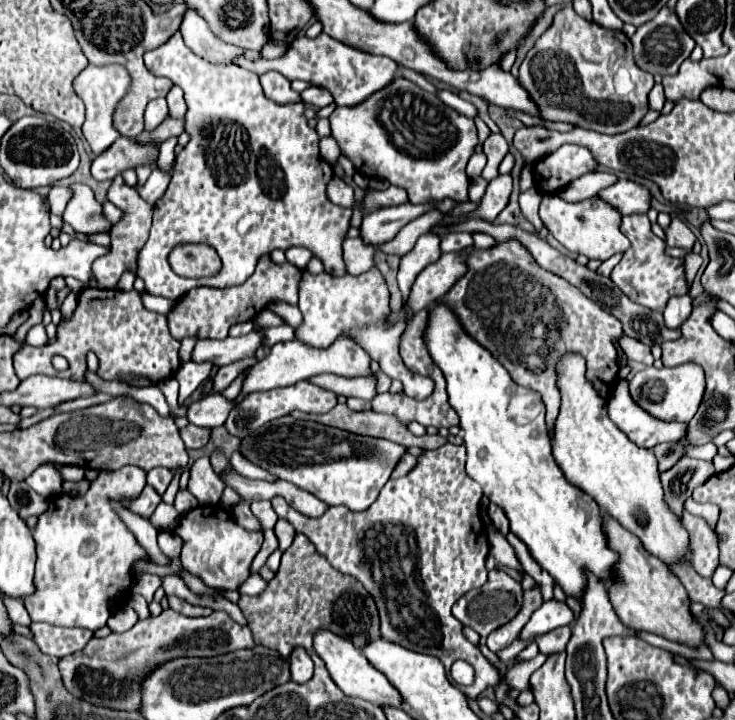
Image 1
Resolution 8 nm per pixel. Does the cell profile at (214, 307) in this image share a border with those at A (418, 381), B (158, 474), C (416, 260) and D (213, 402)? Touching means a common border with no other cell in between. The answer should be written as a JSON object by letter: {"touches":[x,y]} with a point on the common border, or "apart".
{"A":{"touches":[299,288]},"B":"apart","C":"apart","D":"apart"}

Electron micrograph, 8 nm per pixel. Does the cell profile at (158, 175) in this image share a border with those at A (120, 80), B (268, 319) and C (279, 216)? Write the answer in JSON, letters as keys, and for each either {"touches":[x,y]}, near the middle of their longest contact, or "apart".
{"A":"apart","B":"apart","C":{"touches":[167,184]}}

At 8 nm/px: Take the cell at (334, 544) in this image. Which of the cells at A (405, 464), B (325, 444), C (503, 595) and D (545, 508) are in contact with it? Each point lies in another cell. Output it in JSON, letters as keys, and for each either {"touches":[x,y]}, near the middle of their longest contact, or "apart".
{"A":{"touches":[406,473]},"B":{"touches":[366,507]},"C":{"touches":[461,596]},"D":{"touches":[467,472]}}

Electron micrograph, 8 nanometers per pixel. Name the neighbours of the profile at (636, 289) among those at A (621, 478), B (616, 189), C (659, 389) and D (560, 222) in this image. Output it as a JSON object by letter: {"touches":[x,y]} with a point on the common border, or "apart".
{"A":"apart","B":{"touches":[634,214]},"C":"apart","D":{"touches":[625,235]}}

